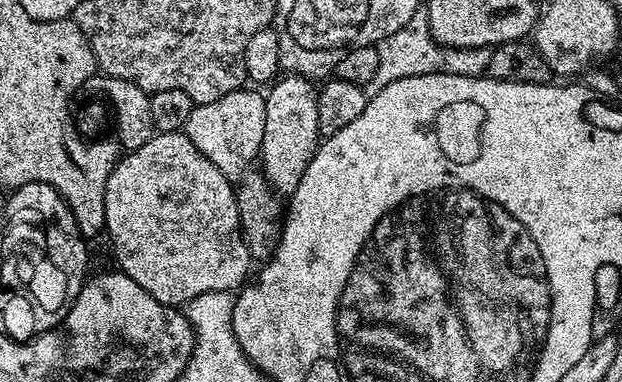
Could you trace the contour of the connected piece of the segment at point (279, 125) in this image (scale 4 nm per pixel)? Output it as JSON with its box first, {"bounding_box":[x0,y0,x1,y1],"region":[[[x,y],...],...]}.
{"bounding_box":[258,75,321,195],"region":[[[284,75],[267,90],[266,135],[262,135],[262,147],[258,158],[265,179],[280,195],[291,195],[298,187],[306,167],[315,155],[321,140],[316,106],[317,86],[307,77]]]}

